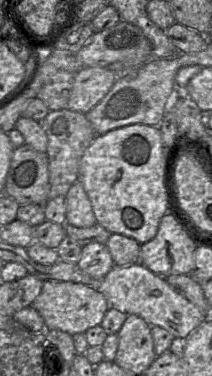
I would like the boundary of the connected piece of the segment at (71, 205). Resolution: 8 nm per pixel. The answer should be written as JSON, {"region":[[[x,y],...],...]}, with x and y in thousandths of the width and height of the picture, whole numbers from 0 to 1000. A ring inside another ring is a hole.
{"region":[[[363,479],[321,505],[311,527],[311,593],[358,604],[425,604],[458,593],[434,540]]]}

